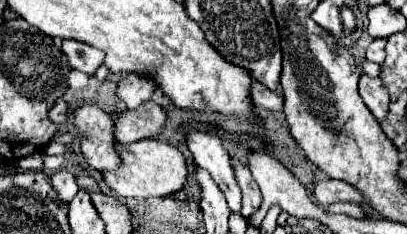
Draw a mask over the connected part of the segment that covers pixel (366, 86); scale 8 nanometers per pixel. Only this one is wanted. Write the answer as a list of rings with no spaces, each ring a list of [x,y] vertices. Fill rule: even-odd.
[[[363,74],[359,78],[359,96],[363,98],[365,106],[371,110],[371,114],[383,122],[385,114],[387,114],[387,106],[389,106],[389,94],[381,82],[381,78],[371,78],[367,74]]]

